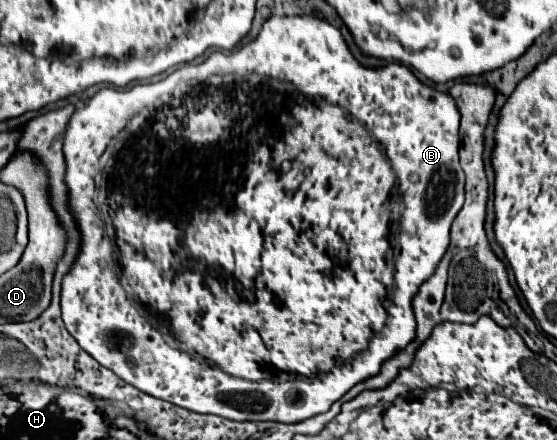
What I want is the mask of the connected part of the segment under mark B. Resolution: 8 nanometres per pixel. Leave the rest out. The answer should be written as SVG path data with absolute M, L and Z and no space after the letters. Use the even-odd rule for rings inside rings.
M271 16L271 18L263 24L259 36L257 36L255 40L251 40L249 44L243 46L239 45L229 52L223 52L217 48L210 48L197 58L197 60L194 59L192 62L186 62L185 65L179 66L176 70L175 67L173 67L151 79L145 80L143 83L137 83L129 89L101 89L93 96L93 100L89 100L81 110L75 110L75 112L73 112L73 116L71 116L71 120L69 120L67 128L65 128L63 156L65 156L65 164L67 164L67 170L65 170L65 186L67 186L67 194L69 194L69 210L73 212L73 220L75 220L77 230L79 230L79 234L81 234L81 246L79 246L77 258L73 260L69 272L63 276L63 294L61 294L63 320L65 320L65 326L67 326L67 330L71 332L71 336L79 342L79 346L81 346L87 354L91 354L101 366L113 370L113 372L115 372L119 378L123 378L127 384L139 388L139 390L145 392L145 394L153 394L155 398L161 398L161 400L165 400L165 402L171 402L171 404L175 404L175 406L181 406L181 408L185 408L185 410L191 410L191 412L197 412L197 414L215 414L215 416L223 416L223 418L237 420L237 422L247 422L247 420L271 420L271 422L295 424L295 422L301 422L301 420L305 420L305 418L315 416L315 414L327 412L332 404L338 401L349 388L353 388L355 384L359 384L359 382L363 382L363 380L367 380L367 378L379 374L381 364L383 364L385 360L393 358L399 350L403 350L409 342L415 340L415 336L417 336L417 334L415 334L417 322L415 322L415 316L413 316L411 298L419 292L419 286L435 274L435 270L437 270L437 266L439 266L439 262L441 262L441 258L443 258L447 246L449 246L449 228L451 228L451 224L453 224L453 220L455 220L455 216L457 216L457 212L461 210L463 200L465 200L465 194L463 194L465 174L463 174L463 170L461 170L461 166L459 166L459 154L457 154L457 152L459 152L459 136L457 136L457 132L459 132L459 112L457 112L457 106L453 104L453 98L451 98L449 94L443 94L443 92L437 92L437 90L425 86L423 82L419 82L419 80L413 76L413 72L411 72L409 68L405 68L405 66L401 66L401 64L389 64L389 66L385 66L385 68L366 68L365 66L362 66L355 60L353 54L349 52L345 40L343 40L343 36L341 36L341 32L339 32L335 26L331 26L329 22L311 18L311 16ZM273 78L287 80L287 82L295 84L301 92L305 92L307 96L313 96L313 102L311 102L311 98L301 96L301 94L291 96L291 86L289 86L287 82L279 82L279 80L273 80ZM359 120L365 120L365 124L369 126L369 130L367 130L365 124L359 122ZM97 122L105 122L105 128L101 128ZM395 182L397 182L397 192L399 192L399 196L401 196L401 200L403 200L403 212L401 212L401 220L399 220L399 226L401 226L401 228L399 228L399 234L397 234L397 246L393 246L393 242L391 242L391 202L389 202L389 198L391 198L391 194L393 194L393 188L395 188ZM395 284L396 293L394 293L393 296ZM169 326L171 326L173 338L175 338L177 344L179 344L177 348L179 348L181 352L177 352L177 348L173 348L173 346L169 346L169 342L165 342L165 338L169 340Z

